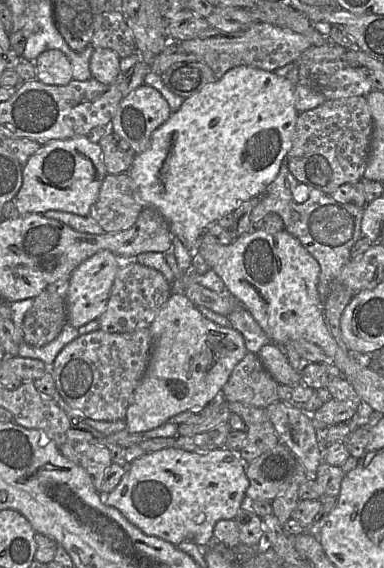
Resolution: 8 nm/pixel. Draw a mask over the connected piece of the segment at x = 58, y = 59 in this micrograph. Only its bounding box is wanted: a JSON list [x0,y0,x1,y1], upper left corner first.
[34,50,73,86]

